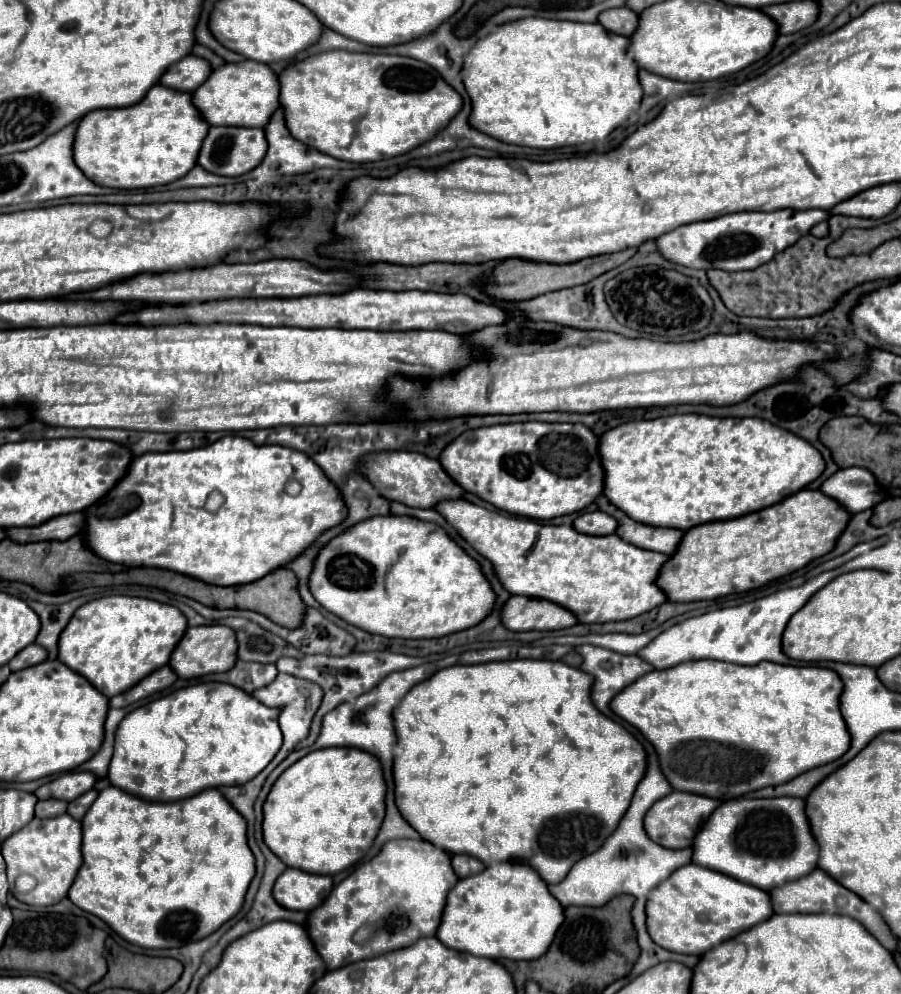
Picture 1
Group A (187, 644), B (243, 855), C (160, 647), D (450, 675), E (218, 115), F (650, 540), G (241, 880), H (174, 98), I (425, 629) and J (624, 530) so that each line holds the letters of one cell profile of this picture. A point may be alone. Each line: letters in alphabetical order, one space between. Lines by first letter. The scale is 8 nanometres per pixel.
A
B G
C
D
E
F J
H
I

